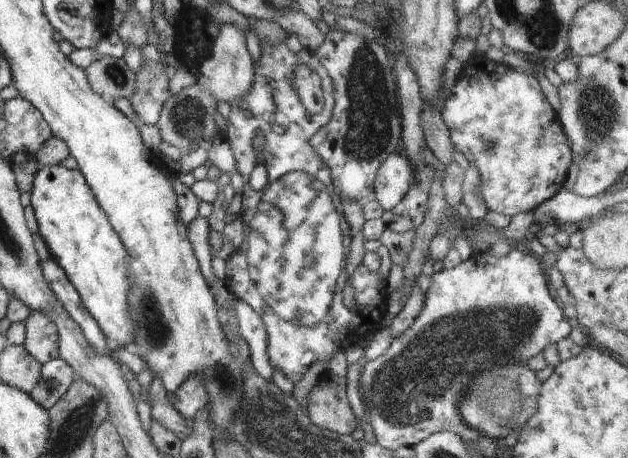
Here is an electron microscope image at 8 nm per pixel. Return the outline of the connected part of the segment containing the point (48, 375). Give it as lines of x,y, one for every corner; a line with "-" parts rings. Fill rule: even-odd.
60,357
43,363
41,371
40,380
29,395
48,410
67,393
76,375
74,369

